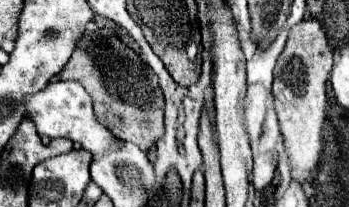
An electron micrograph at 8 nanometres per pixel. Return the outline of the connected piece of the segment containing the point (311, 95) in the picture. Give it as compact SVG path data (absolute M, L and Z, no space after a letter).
M306 18L292 26L288 42L278 56L274 68L274 106L280 120L286 152L290 158L292 178L310 184L310 174L318 166L322 154L322 130L326 122L326 80L332 70L332 52L326 32L314 18Z

